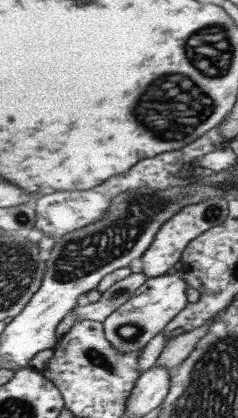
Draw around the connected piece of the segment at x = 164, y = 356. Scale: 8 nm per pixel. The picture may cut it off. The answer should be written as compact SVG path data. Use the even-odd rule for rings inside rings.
M213 318L207 320L202 326L199 326L189 332L185 332L174 338L169 338L157 357L155 364L165 366L165 368L176 368L193 351L195 343L205 335L209 323L213 323Z

